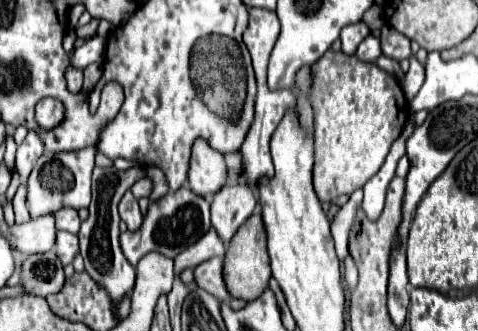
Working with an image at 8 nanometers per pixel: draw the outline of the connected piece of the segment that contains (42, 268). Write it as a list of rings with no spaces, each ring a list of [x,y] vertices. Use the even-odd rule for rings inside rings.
[[[54,252],[32,254],[22,262],[22,286],[24,292],[30,296],[56,294],[64,286],[64,272],[58,256]]]

